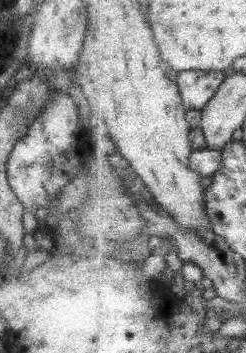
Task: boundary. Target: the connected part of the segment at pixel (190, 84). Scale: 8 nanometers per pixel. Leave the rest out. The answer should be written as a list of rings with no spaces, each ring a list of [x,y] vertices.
[[[191,70],[180,73],[177,81],[188,110],[203,110],[219,94],[227,79],[224,71]]]

